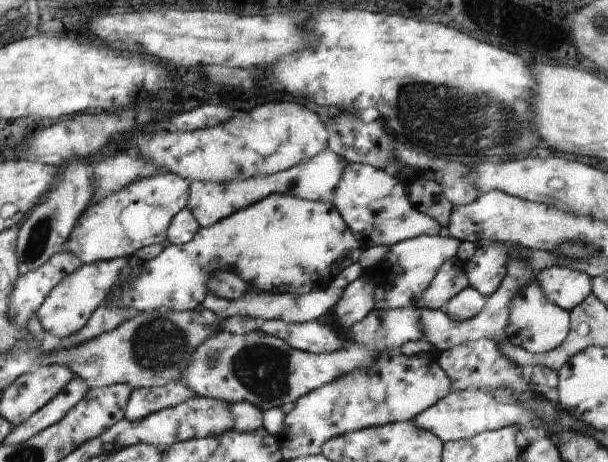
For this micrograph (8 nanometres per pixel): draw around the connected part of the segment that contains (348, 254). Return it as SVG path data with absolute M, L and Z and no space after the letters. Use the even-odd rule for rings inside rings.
M272 194L270 198L266 198L266 202L258 202L258 206L248 206L246 210L239 210L218 221L216 225L199 228L189 243L164 247L158 256L144 262L145 266L136 279L126 283L120 282L123 292L114 291L114 296L109 297L106 305L126 307L138 313L161 308L193 311L205 300L208 280L217 268L234 272L239 276L242 274L246 282L252 282L260 276L260 291L279 292L276 288L282 288L288 293L309 293L329 285L338 274L350 265L358 263L363 252L360 241L349 229L349 225L333 203L309 201L294 195Z

